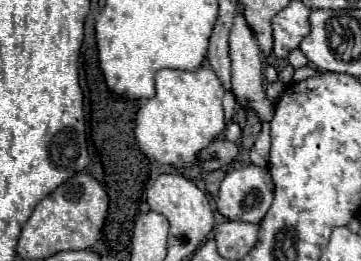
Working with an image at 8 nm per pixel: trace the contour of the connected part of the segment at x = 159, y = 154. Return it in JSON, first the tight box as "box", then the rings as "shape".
{"box":[134,66,224,166],"shape":[[[210,66],[194,72],[164,68],[156,72],[156,96],[150,98],[136,114],[134,136],[140,150],[162,164],[190,166],[196,154],[206,148],[224,130],[222,96],[224,86]]]}

